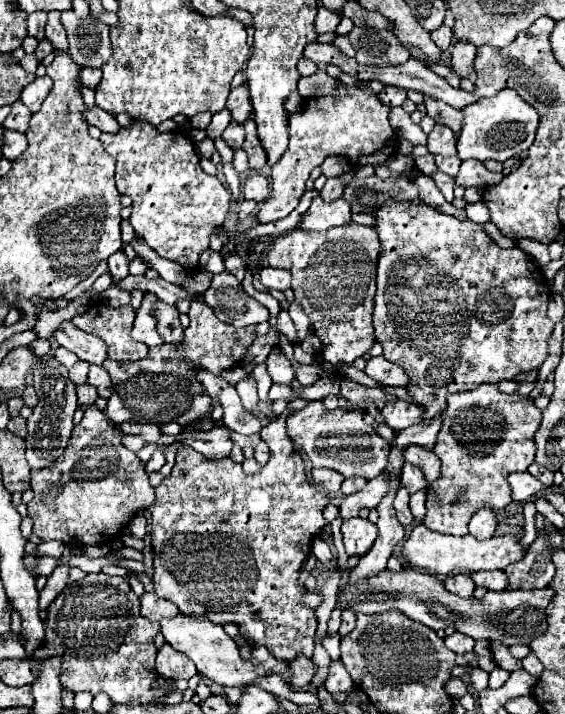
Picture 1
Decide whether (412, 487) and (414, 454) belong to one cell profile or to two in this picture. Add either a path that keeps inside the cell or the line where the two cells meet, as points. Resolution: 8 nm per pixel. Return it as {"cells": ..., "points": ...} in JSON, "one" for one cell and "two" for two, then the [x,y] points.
{"cells":"two","points":[[406,463],[413,464],[413,466],[419,468],[419,470],[422,471],[423,476],[425,477],[425,480],[427,481],[428,485]]}

